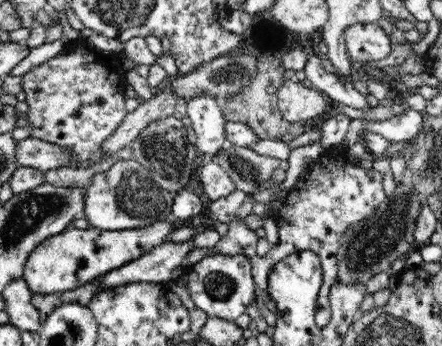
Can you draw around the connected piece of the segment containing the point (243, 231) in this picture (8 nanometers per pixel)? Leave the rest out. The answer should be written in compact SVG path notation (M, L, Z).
M234 217L232 221L227 221L228 233L221 236L221 239L212 248L214 254L236 256L244 254L252 258L257 253L256 242L258 235L245 224L245 220Z

